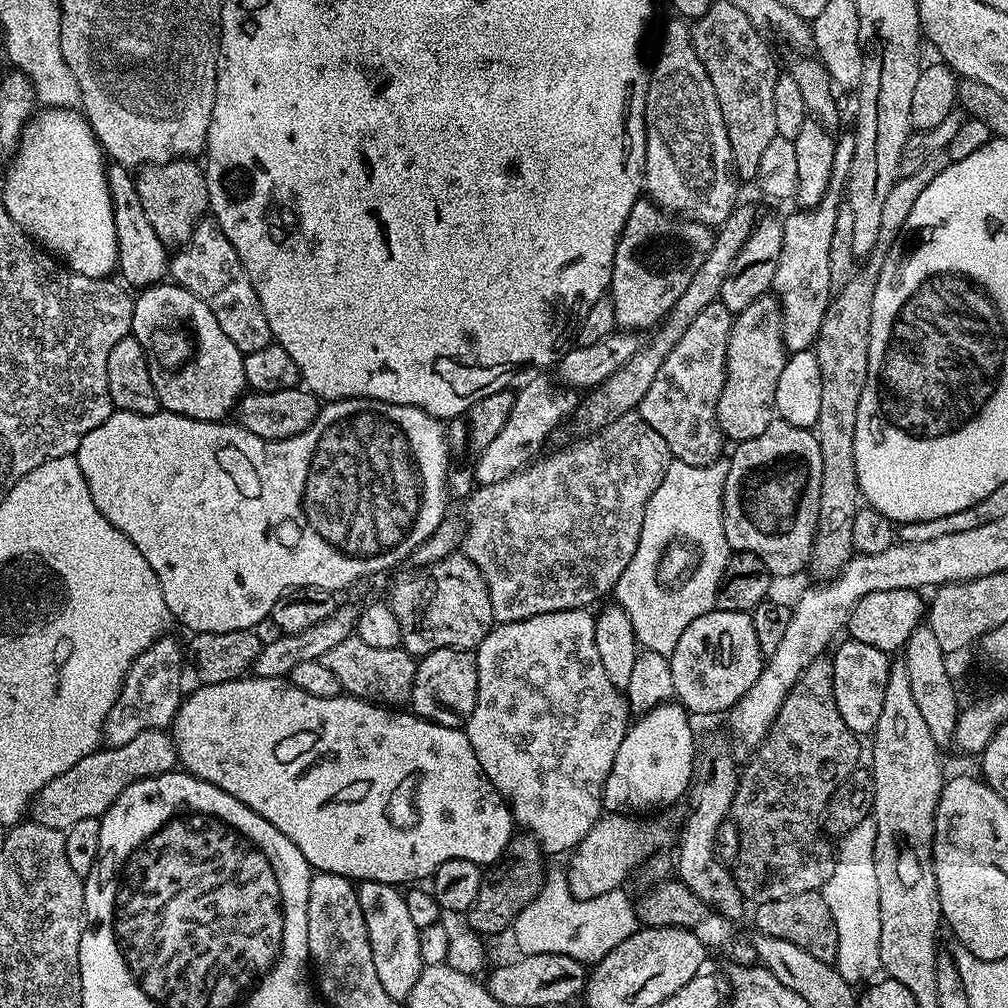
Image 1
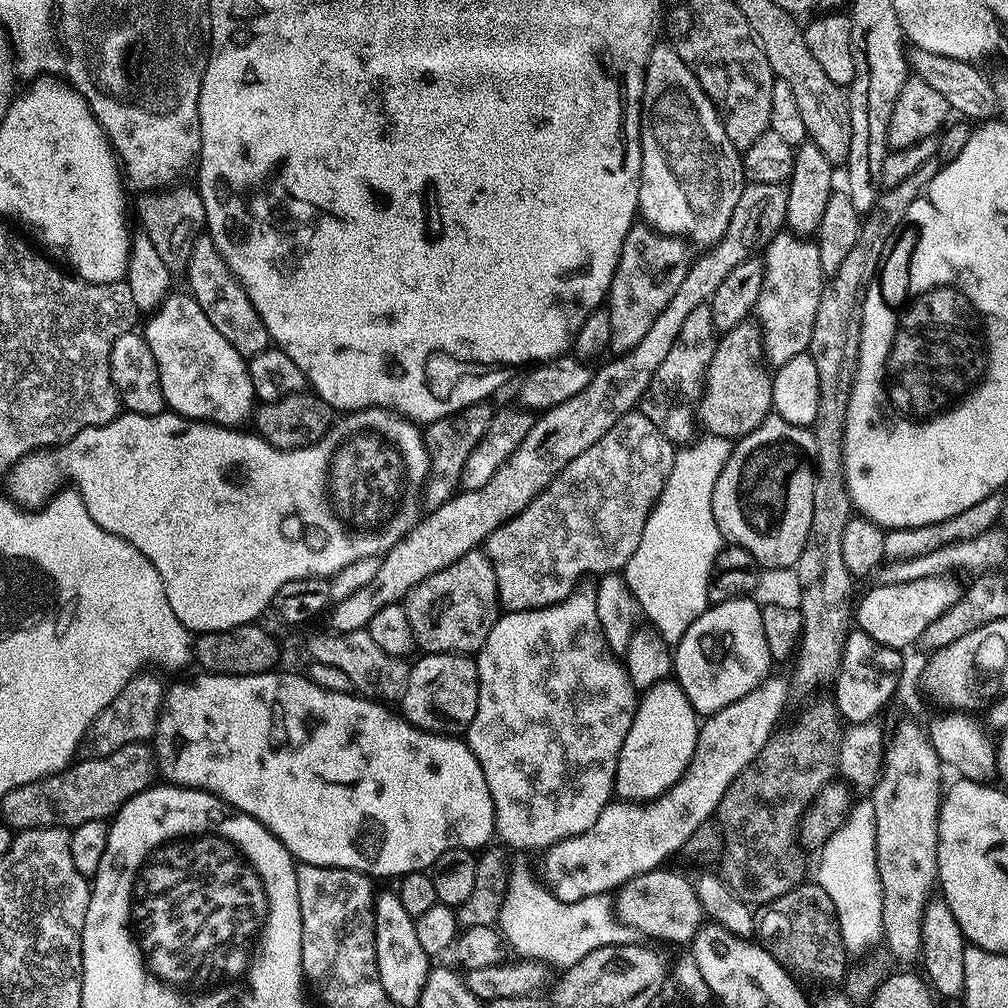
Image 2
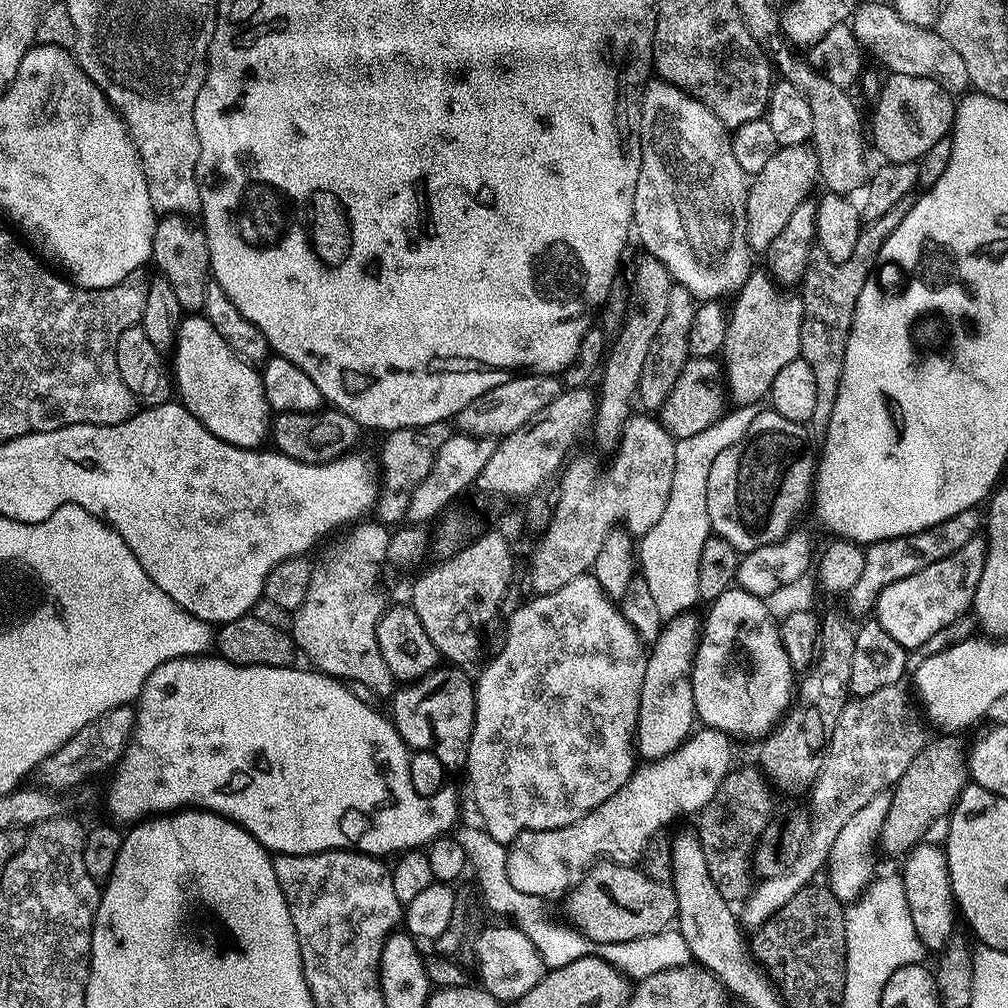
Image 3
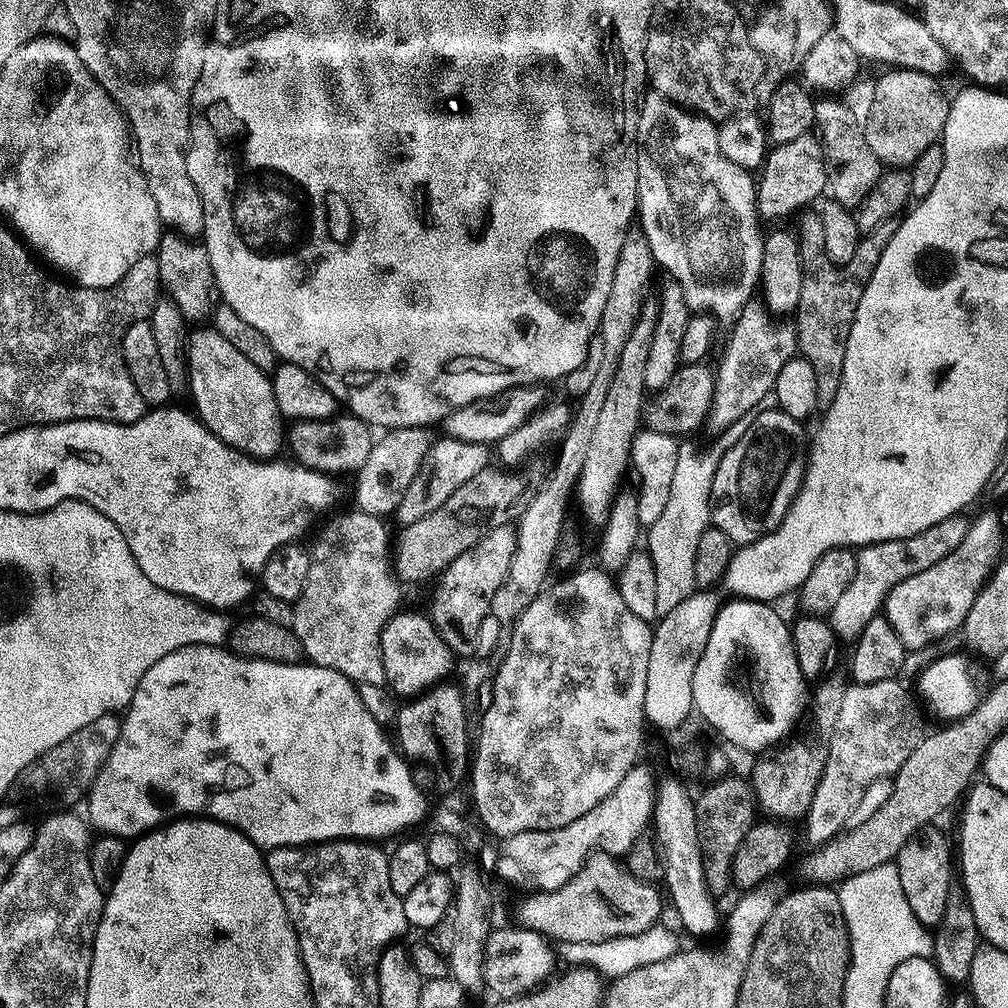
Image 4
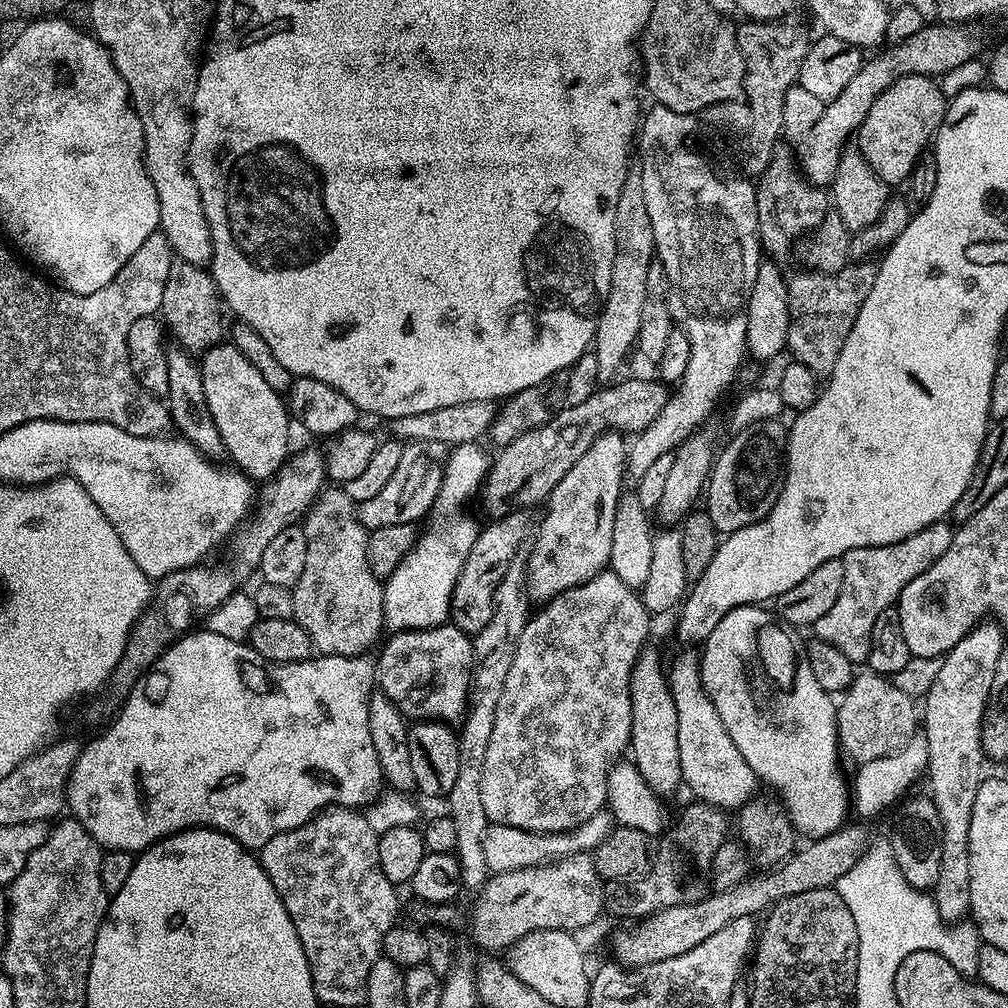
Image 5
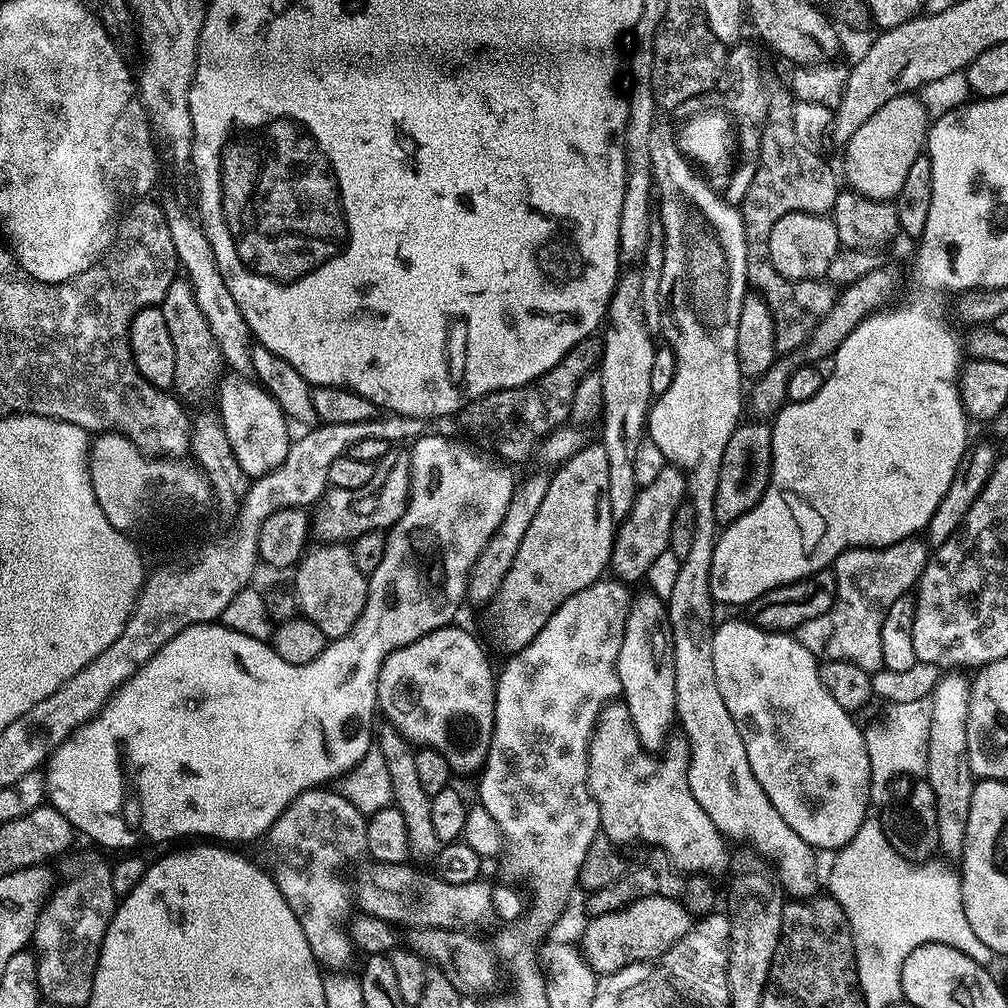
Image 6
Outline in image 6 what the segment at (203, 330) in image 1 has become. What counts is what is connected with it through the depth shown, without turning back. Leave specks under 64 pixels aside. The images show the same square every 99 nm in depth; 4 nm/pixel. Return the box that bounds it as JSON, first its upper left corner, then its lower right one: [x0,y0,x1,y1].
[218,374,290,478]

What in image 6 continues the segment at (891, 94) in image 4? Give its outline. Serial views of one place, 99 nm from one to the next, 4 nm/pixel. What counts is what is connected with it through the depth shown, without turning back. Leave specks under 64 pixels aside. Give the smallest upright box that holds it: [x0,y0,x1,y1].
[843,94,929,201]

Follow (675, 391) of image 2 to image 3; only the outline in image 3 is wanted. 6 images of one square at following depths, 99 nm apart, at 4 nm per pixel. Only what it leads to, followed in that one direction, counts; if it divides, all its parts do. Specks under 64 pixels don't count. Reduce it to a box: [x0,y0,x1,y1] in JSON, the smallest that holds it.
[638,283,697,413]

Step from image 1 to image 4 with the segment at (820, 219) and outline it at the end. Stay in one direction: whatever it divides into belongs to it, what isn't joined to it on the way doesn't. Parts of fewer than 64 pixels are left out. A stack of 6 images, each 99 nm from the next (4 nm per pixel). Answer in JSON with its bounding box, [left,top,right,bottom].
[702,298,798,437]

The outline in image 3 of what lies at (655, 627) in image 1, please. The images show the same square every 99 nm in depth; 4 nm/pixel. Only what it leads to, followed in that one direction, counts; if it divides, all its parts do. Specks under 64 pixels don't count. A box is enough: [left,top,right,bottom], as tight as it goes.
[638,404,758,618]

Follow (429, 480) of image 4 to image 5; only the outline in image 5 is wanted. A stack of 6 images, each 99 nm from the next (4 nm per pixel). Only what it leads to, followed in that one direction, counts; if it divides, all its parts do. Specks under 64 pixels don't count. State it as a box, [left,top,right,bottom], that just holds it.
[358,440,449,528]

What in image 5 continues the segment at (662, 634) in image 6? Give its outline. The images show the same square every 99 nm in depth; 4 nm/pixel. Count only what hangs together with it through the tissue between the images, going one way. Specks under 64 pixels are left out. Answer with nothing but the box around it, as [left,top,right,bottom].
[630,646,681,798]

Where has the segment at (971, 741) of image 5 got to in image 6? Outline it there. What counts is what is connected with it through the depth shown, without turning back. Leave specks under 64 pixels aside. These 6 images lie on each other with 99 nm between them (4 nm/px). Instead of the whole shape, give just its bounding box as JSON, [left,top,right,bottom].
[926,670,974,862]

